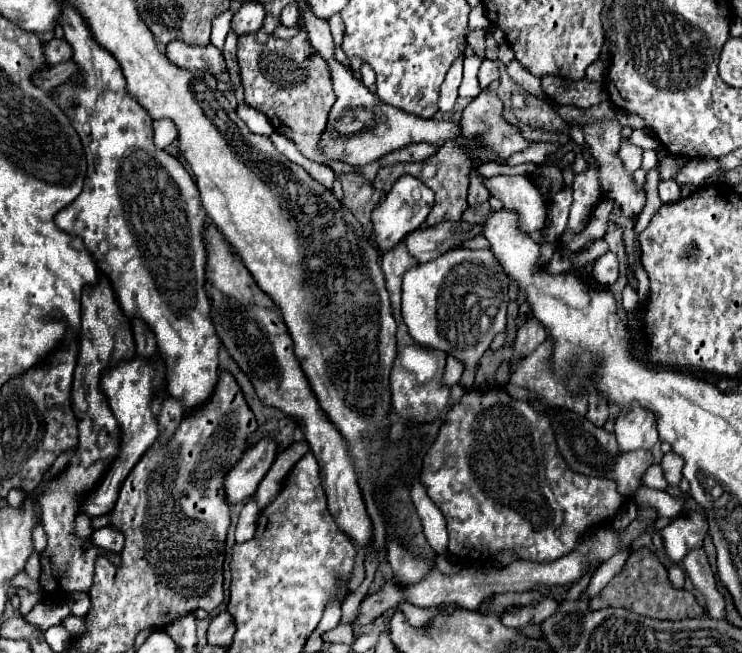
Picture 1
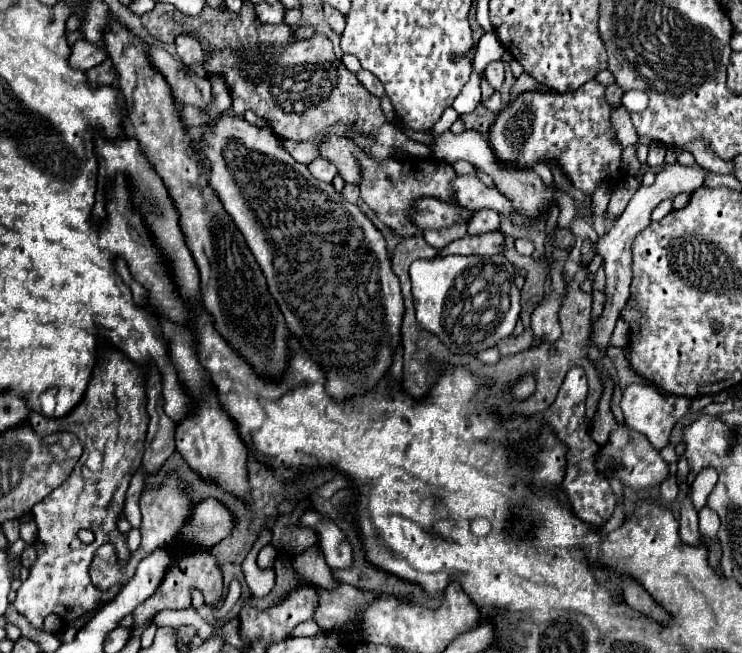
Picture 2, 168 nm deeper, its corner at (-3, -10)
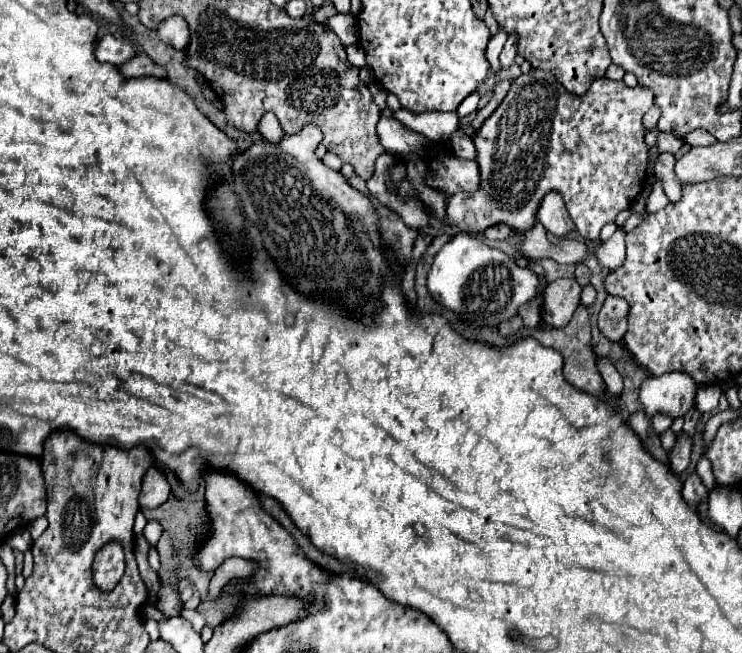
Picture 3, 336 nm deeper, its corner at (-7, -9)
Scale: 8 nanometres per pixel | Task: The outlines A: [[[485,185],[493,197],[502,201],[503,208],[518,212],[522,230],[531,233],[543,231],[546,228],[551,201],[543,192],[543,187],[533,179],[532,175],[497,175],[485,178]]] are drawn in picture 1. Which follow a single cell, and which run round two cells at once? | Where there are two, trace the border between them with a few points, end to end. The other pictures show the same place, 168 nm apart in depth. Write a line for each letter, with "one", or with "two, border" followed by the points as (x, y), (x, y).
A: one

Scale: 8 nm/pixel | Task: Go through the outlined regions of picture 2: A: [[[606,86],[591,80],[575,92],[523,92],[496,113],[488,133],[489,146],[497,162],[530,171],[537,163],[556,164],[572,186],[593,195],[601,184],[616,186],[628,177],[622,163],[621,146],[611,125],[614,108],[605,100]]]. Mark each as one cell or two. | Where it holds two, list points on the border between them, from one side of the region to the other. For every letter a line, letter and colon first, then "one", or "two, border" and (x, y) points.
A: one

